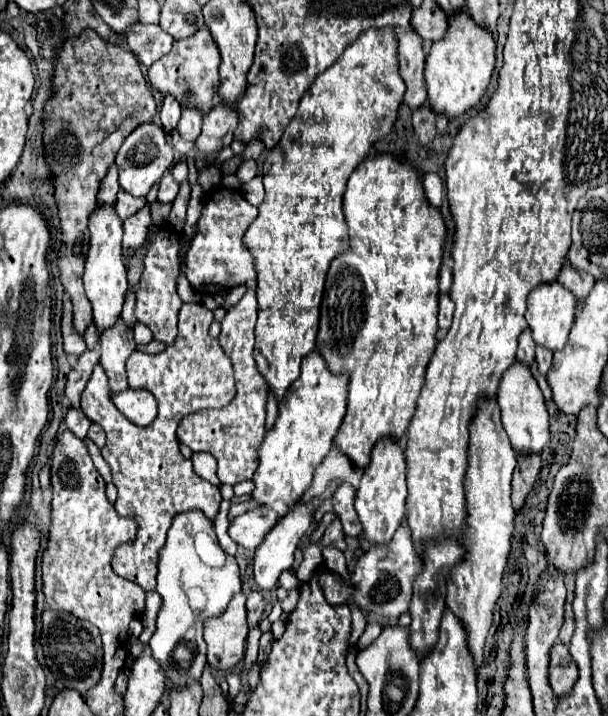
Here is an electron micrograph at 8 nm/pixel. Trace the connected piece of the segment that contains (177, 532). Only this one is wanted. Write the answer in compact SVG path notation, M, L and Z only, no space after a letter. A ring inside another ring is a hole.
M187 511L183 515L175 515L171 531L167 533L167 543L159 557L159 575L157 575L157 593L163 597L161 611L157 615L157 629L149 641L153 659L161 665L167 677L165 687L165 699L169 697L171 689L183 689L189 681L199 681L201 671L205 665L205 641L203 641L203 619L219 615L223 607L231 601L235 593L241 591L241 579L239 579L239 567L235 563L235 557L225 559L225 565L221 567L209 567L201 561L201 557L195 551L195 535L199 531L213 531L213 521L209 521L201 511ZM177 645L187 645L193 651L193 661L187 673L179 673L173 667L171 655Z

